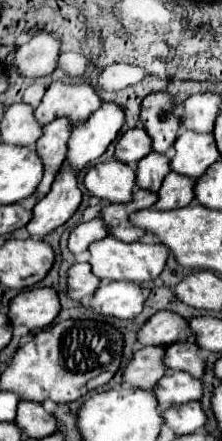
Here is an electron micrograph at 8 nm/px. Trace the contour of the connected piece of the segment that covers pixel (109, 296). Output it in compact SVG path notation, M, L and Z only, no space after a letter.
M120 280L102 284L86 308L90 308L94 314L100 316L136 318L142 312L146 298L148 292L140 284Z

